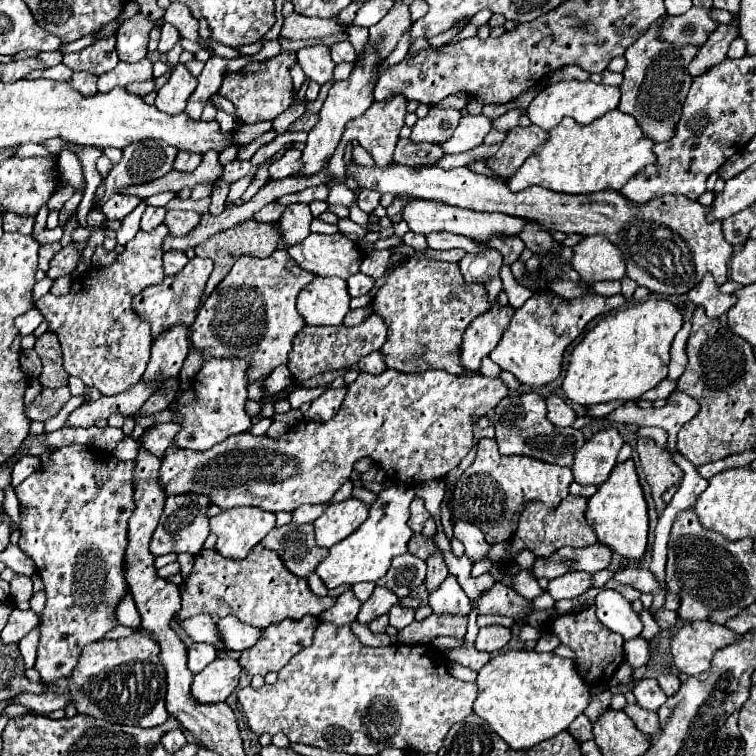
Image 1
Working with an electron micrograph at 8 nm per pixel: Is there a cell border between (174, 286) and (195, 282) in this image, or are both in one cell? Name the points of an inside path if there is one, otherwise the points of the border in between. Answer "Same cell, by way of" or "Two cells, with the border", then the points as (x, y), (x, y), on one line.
Same cell, by way of (184, 279)

